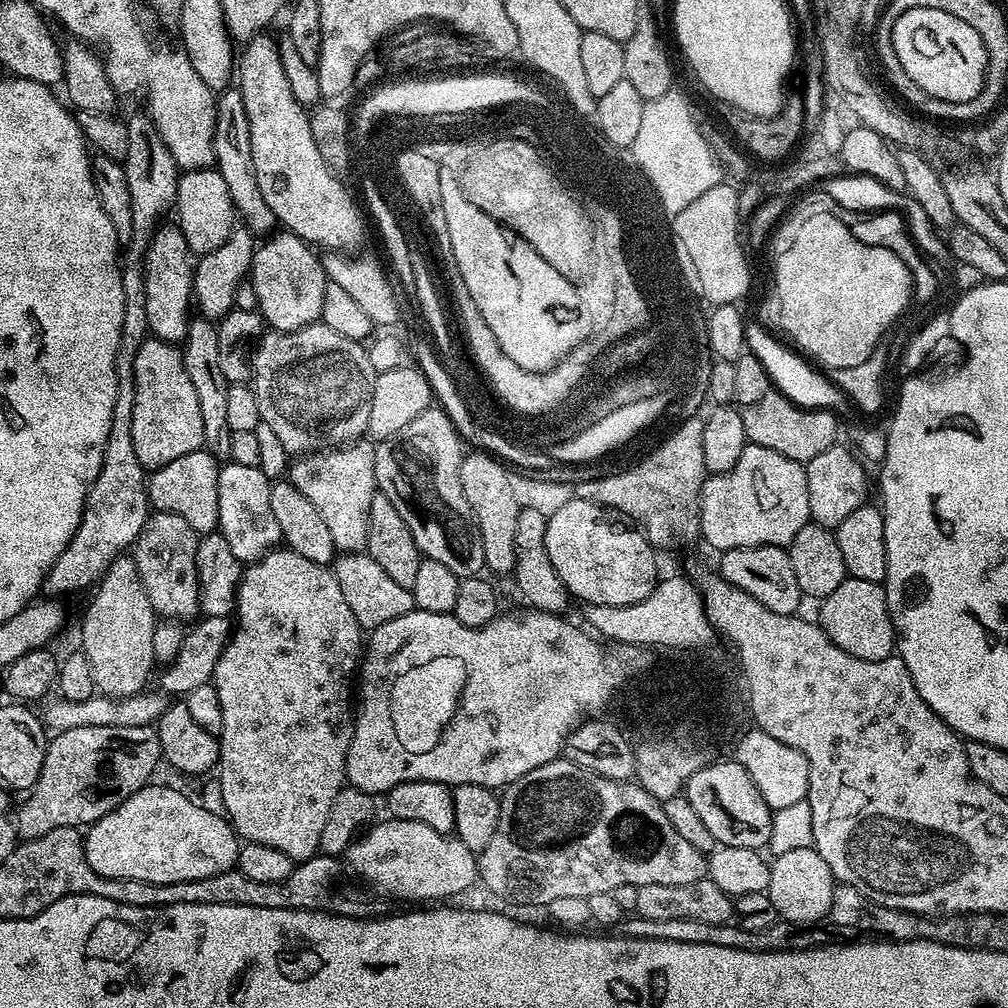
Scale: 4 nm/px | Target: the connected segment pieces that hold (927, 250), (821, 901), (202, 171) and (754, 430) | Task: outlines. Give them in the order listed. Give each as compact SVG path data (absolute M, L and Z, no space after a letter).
M856 173L841 174L828 178L821 183L820 188L823 188L825 194L840 207L850 212L856 212L852 214L871 214L875 211L899 212L904 217L908 231L911 233L917 248L924 253L925 257L939 271L953 268L954 261L948 249L947 241L943 237L938 238L939 233L930 222L930 218L923 212L922 206L918 205L918 202L914 202L912 196L909 196L908 193L891 190L890 187L876 178Z
M813 847L803 848L790 850L771 861L767 894L770 902L774 902L774 910L781 921L797 926L816 926L830 910L836 885L837 881L822 854Z
M215 167L199 168L181 175L174 216L177 216L175 219L186 238L189 253L197 257L210 254L210 250L218 250L218 246L222 246L226 238L230 238L233 228L238 224L238 213L232 204L230 190L226 190L226 182Z
M780 391L767 392L754 406L744 408L742 412L746 426L748 443L766 446L766 450L778 450L778 454L786 454L786 458L807 462L813 460L822 450L833 447L836 440L835 411L822 408L802 408L793 404Z

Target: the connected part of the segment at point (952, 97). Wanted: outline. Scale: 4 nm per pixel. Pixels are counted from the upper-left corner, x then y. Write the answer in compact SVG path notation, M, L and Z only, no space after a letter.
M910 9L902 13L894 22L893 48L898 54L898 60L912 81L920 87L925 97L944 99L946 102L970 102L978 90L984 85L984 72L988 68L986 46L982 46L982 38L977 31L962 18L954 18L954 14L938 9Z

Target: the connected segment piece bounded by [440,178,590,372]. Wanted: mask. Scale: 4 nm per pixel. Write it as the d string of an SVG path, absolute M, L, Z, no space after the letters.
M446 178L440 179L440 182L442 205L450 244L454 250L454 261L461 271L462 282L466 282L475 305L481 310L482 318L494 332L498 346L514 362L530 371L544 372L555 367L579 343L590 336L589 325L581 316L581 303L574 288L518 232L512 231L507 225L495 220L490 214L483 213L472 202L468 202L462 190L450 186Z

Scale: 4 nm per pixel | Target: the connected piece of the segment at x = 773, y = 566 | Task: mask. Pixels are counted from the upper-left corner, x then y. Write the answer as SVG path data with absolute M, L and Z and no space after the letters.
M742 546L734 550L720 552L720 576L738 590L746 590L754 602L762 602L766 610L774 610L774 614L791 616L799 613L802 593L798 586L798 578L794 578L794 566L790 566L787 547L778 546Z

